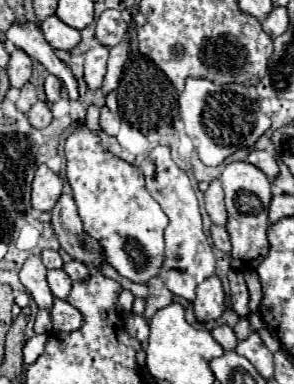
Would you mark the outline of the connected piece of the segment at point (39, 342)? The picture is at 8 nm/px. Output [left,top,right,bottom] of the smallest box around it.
[23,334,47,364]

